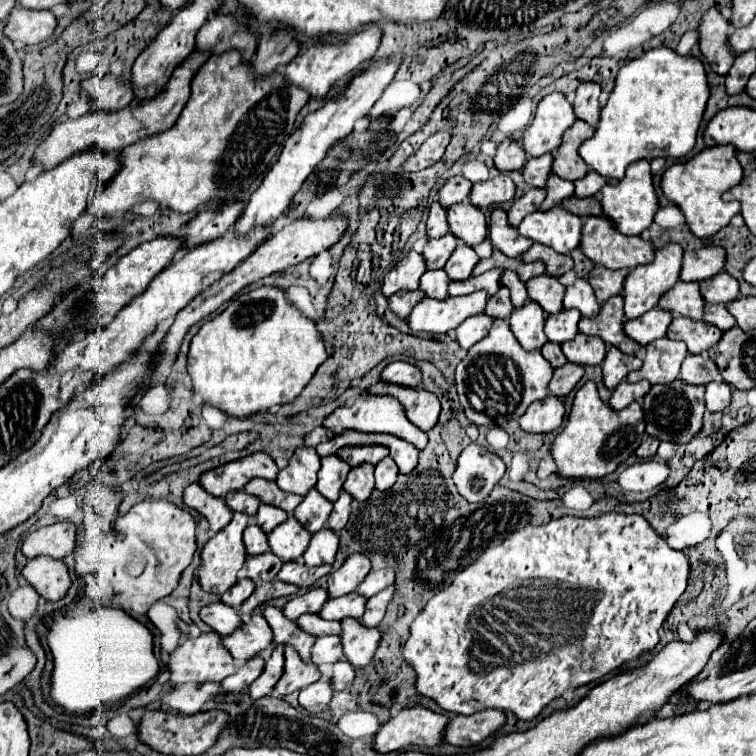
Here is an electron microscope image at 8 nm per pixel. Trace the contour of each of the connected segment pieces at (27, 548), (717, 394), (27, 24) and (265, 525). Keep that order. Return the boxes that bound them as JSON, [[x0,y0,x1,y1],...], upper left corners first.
[[21,522,75,560],[705,382,731,412],[5,6,57,46],[255,504,287,534]]

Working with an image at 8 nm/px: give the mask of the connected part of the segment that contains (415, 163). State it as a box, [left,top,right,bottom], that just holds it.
[401,130,451,174]

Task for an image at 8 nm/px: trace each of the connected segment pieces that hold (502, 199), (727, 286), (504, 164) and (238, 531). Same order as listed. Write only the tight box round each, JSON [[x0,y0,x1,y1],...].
[[469,174,515,210],[699,272,739,304],[495,140,525,172],[197,514,249,596]]

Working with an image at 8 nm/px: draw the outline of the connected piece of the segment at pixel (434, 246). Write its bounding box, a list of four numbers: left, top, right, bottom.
[423,234,457,270]

